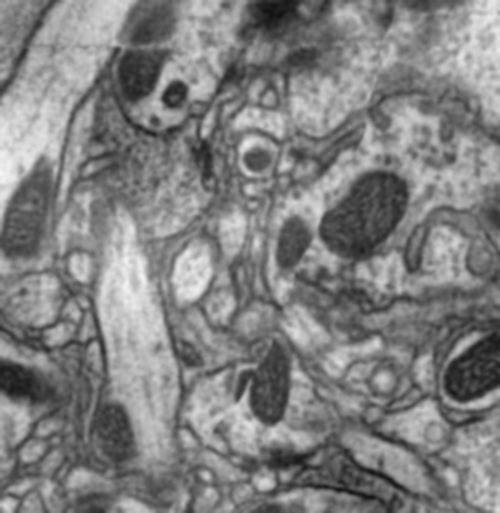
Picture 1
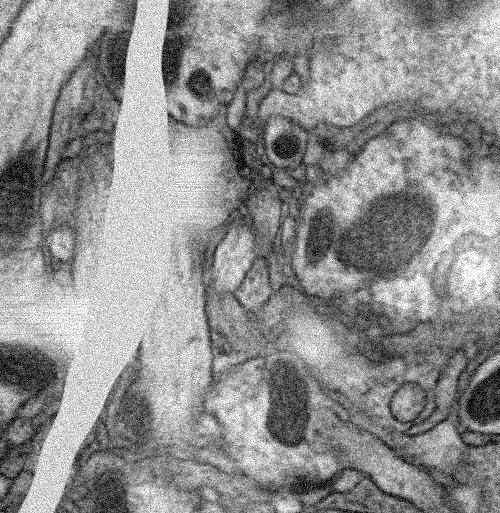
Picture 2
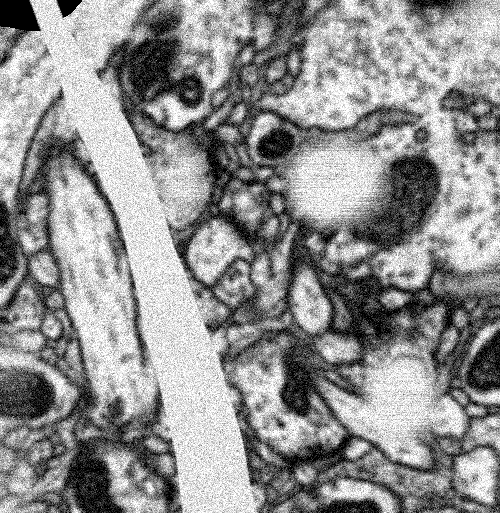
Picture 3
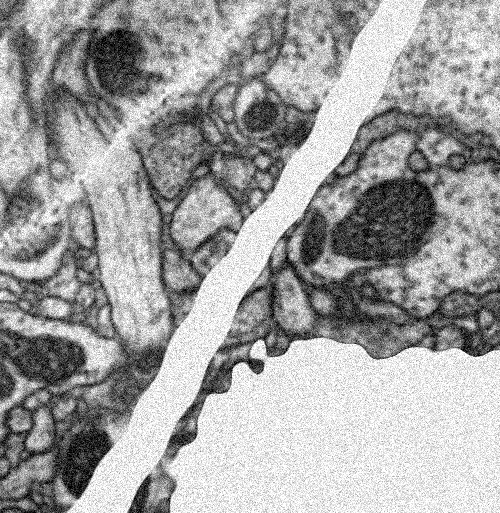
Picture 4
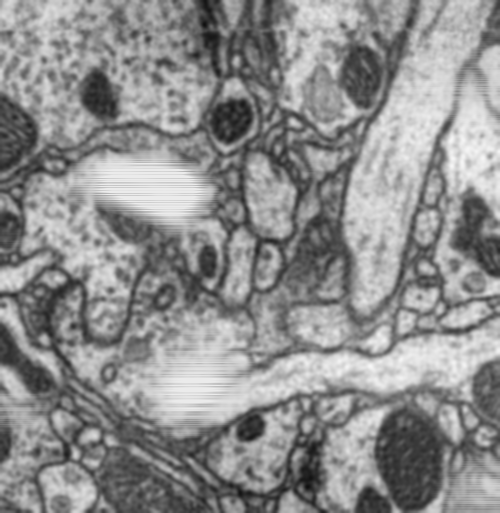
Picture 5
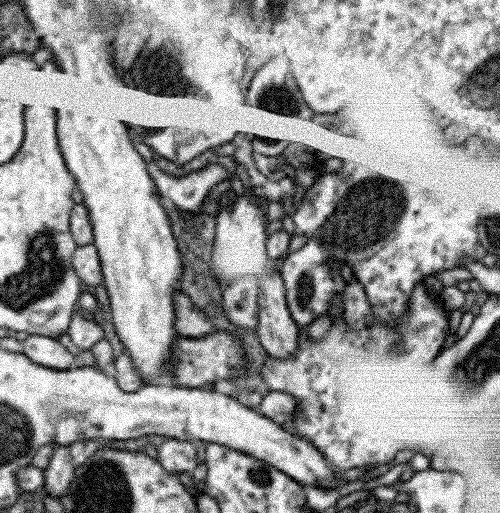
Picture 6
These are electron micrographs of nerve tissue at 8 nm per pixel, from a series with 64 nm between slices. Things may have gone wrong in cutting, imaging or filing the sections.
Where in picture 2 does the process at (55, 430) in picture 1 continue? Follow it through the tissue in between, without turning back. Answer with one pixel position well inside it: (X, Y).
(31, 408)

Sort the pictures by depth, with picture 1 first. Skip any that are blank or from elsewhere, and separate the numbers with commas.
1, 2, 3, 4, 6, 5

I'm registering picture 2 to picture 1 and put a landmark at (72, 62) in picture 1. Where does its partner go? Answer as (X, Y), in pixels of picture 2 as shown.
(60, 40)

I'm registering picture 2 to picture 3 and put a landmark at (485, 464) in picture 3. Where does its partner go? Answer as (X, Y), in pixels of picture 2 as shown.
(475, 492)

